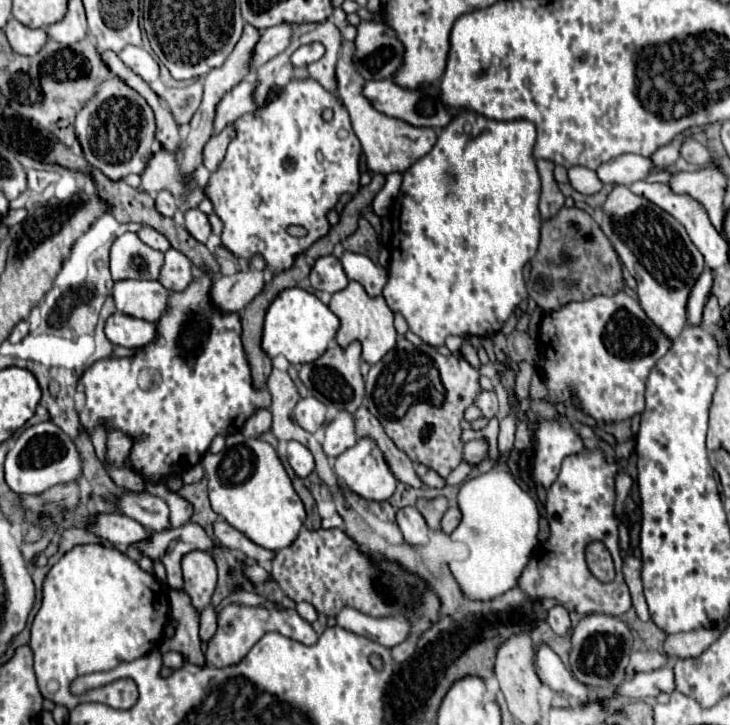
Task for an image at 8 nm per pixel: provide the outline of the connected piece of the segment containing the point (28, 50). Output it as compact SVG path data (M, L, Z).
M9 19L7 25L3 27L3 31L5 31L7 39L9 39L9 45L19 55L35 55L47 41L45 29L25 27L17 19Z

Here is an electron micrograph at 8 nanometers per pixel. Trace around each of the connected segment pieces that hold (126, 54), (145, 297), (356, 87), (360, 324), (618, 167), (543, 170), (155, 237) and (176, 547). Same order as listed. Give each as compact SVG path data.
M125 47L121 53L119 53L121 61L131 67L137 75L141 75L147 83L153 83L157 77L159 77L159 65L157 61L143 49L143 47Z
M117 281L113 287L113 299L117 309L131 317L157 323L169 307L169 291L159 281Z
M343 41L341 43L343 53L335 65L335 79L337 79L337 95L341 99L341 103L347 107L349 115L351 115L351 123L353 123L353 131L361 141L367 165L371 171L375 173L383 173L389 175L393 171L407 171L417 159L421 159L425 153L431 151L431 147L435 145L437 137L433 129L425 129L425 127L413 127L401 119L393 119L381 111L377 111L363 95L363 85L365 79L359 75L359 71L355 69L355 45L353 41Z
M349 281L349 285L343 291L337 291L329 301L329 309L341 321L341 327L335 337L337 345L347 347L353 341L359 341L363 347L363 361L367 361L369 365L381 361L383 355L395 347L397 331L393 327L393 311L387 307L385 299L371 299L357 281Z
M619 155L617 159L603 163L597 169L597 177L603 183L611 183L611 185L615 185L615 183L617 185L631 185L639 179L645 179L651 169L653 169L653 163L649 157Z
M545 159L537 161L537 169L539 169L539 175L541 175L541 203L539 203L539 209L541 209L541 217L545 221L555 217L565 203L565 197L559 191L555 179L553 179L553 167L555 165L545 161Z
M143 225L139 231L137 231L137 235L139 235L139 239L143 241L143 243L147 243L149 247L153 247L153 249L157 249L157 251L167 251L171 245L169 245L169 241L165 239L165 235L161 235L159 231L155 231L153 227L147 227L147 225Z
M187 521L185 525L177 529L163 531L163 543L165 547L137 547L141 553L149 555L151 559L161 557L165 569L167 569L167 585L173 591L183 591L183 575L181 575L181 557L195 549L209 551L213 547L213 541L207 537L205 529L193 521Z

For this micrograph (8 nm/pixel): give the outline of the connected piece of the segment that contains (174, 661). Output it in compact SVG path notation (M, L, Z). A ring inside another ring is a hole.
M169 651L169 653L165 653L163 655L163 665L165 667L169 667L169 669L173 669L173 671L177 671L177 669L181 669L183 667L183 657L181 657L181 653L175 653L175 651Z

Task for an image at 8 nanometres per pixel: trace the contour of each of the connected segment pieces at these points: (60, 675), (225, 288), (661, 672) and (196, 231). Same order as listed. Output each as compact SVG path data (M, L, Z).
M89 543L75 545L51 567L43 581L43 601L37 615L31 625L29 645L35 655L35 675L39 689L43 697L51 699L53 703L73 709L83 701L83 695L71 693L71 683L81 675L113 669L121 661L131 661L133 657L145 655L151 649L159 647L159 641L163 639L161 629L165 629L171 609L167 601L167 589L159 583L159 579L155 579L155 575L145 573L137 561L131 561L115 547Z
M253 259L247 267L241 267L243 271L217 277L209 289L211 303L221 313L239 313L263 287L263 273L265 273L265 261Z
M673 667L655 669L649 673L637 673L633 679L625 681L619 687L617 695L643 699L643 697L657 697L659 693L673 693L675 691L675 673Z
M189 209L189 211L185 211L185 229L187 229L189 235L195 237L199 243L205 243L207 237L209 237L209 233L211 233L207 215L201 213L199 209Z

